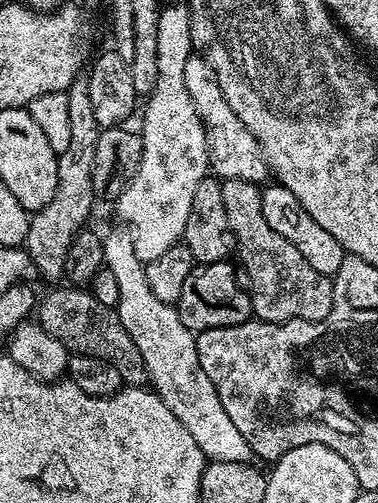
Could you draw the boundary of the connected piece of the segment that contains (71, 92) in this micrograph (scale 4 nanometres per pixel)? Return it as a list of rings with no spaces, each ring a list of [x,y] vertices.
[[[77,77],[66,90],[69,97],[70,140],[65,153],[58,155],[57,190],[53,192],[53,201],[31,215],[31,224],[27,234],[25,250],[33,261],[36,272],[47,279],[64,278],[65,257],[69,245],[79,231],[84,230],[87,218],[91,215],[91,206],[97,203],[93,189],[93,152],[97,150],[97,137],[101,130],[97,117],[93,113],[93,104],[89,98],[89,85],[86,78]]]

